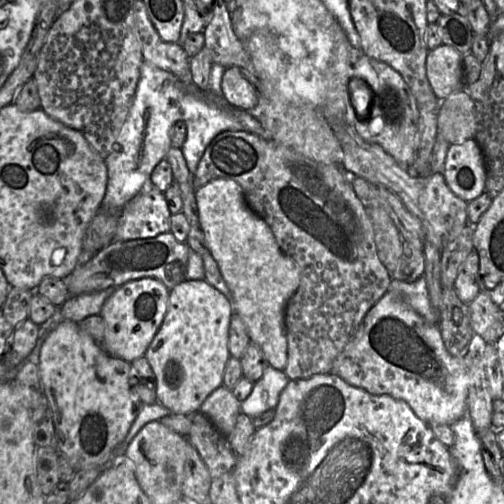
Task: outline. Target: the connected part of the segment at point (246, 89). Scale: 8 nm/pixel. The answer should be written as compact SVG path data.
M227 67L221 82L223 97L241 110L251 111L257 107L260 95L256 87L241 73L239 68Z

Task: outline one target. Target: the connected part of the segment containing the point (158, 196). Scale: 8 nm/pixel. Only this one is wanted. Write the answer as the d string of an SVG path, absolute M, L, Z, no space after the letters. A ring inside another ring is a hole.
M148 185L120 211L115 241L155 238L168 233L171 216L164 193Z

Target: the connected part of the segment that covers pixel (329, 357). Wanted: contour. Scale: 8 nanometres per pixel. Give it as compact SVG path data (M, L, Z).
M226 131L217 135L206 148L198 169L193 174L193 187L195 190L198 190L216 179L232 180L241 186L248 206L268 224L281 250L293 259L300 268L301 280L299 288L288 302L285 312L289 353L288 365L285 371L286 376L290 380L306 380L316 375L330 374L337 356L356 335L368 312L389 291L392 282L389 271L379 258L373 224L365 206L354 191L351 175L345 171L341 164L321 164L315 162L272 139L265 139L248 132Z

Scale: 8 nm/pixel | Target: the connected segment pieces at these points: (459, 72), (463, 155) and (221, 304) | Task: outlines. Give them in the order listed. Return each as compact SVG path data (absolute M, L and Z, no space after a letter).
M445 44L429 51L426 60L427 77L440 101L465 88L462 61L463 55Z
M474 139L449 146L444 177L451 191L467 203L477 201L486 193L485 160Z
M205 280L184 281L170 290L165 318L145 354L156 376L157 400L162 406L178 415L198 414L215 391L225 388L225 373L231 357L229 326L233 314L229 300Z

